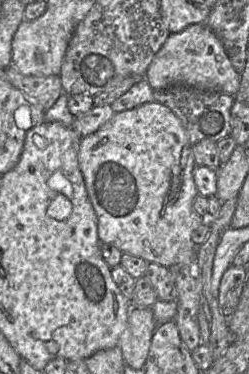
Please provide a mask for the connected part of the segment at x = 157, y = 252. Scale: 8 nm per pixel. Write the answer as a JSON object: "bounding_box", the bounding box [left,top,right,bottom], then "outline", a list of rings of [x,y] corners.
{"bounding_box":[78,101,204,268],"outline":[[[153,101],[114,113],[96,132],[81,138],[78,162],[97,216],[101,243],[168,268],[175,264],[195,264],[198,246],[192,241],[191,235],[204,222],[204,217],[193,207],[198,195],[193,179],[196,163],[188,134],[170,108]]]}

